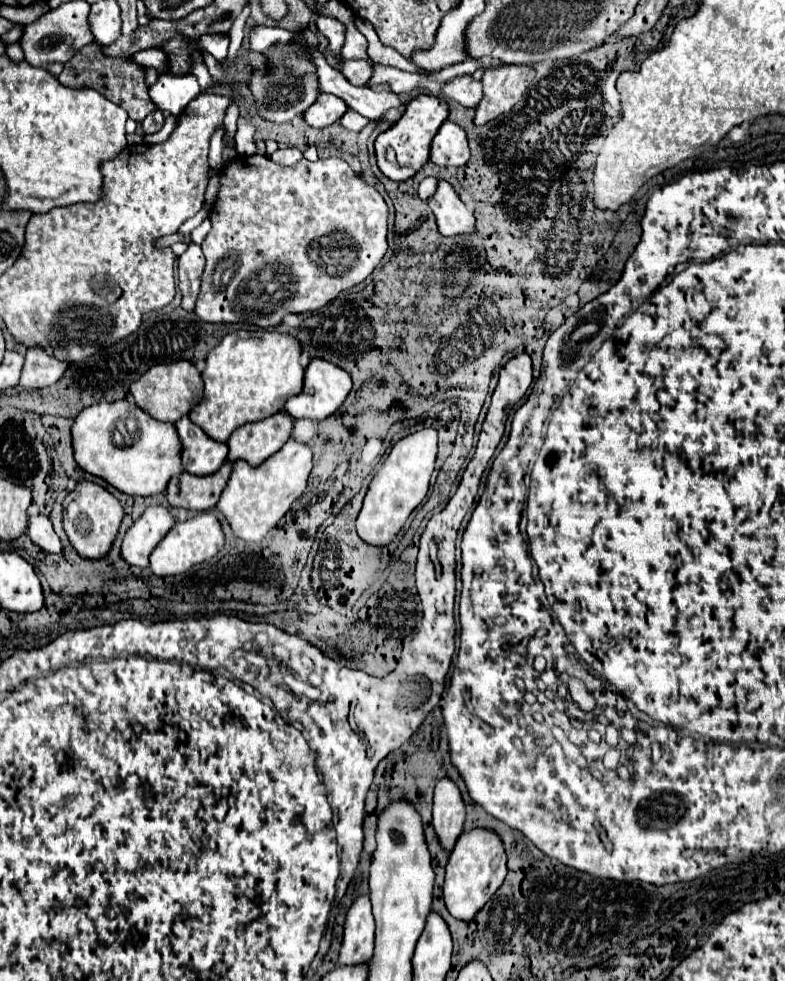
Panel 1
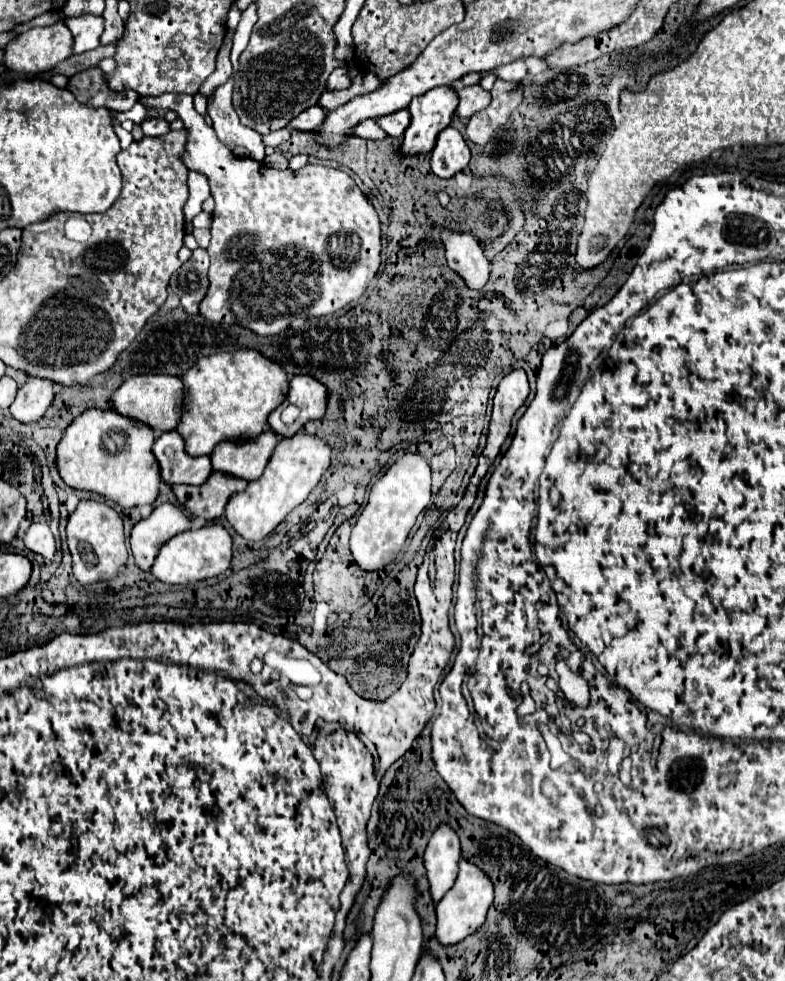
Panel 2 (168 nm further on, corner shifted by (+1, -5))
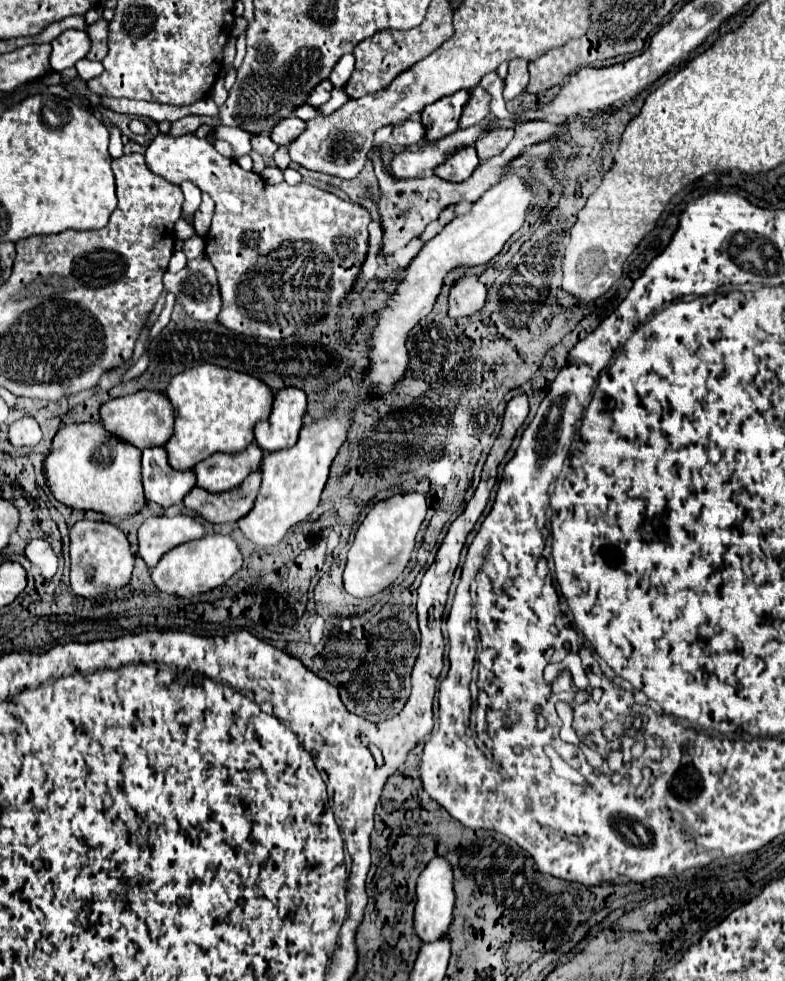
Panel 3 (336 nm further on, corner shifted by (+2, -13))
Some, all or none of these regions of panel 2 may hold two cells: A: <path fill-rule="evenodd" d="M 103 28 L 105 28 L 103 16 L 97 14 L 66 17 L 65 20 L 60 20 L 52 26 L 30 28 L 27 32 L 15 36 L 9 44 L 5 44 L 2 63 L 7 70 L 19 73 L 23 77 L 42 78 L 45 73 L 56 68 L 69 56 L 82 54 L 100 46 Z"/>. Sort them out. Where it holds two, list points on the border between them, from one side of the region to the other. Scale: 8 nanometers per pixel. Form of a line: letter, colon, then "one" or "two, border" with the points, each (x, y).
A: two, border (65, 20), (65, 25), (73, 36), (73, 54)

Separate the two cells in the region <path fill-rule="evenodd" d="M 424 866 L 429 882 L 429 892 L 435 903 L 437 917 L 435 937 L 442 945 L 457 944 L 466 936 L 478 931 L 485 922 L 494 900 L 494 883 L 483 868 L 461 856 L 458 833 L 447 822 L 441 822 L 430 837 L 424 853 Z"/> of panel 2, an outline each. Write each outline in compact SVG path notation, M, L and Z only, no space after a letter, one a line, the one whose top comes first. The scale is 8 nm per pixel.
M442 821L430 837L423 859L434 903L438 903L454 885L461 858L458 833Z
M462 857L458 862L458 874L449 892L435 903L437 917L435 937L442 945L457 944L466 936L478 931L485 922L490 905L494 900L494 883L483 868L471 863L471 859Z

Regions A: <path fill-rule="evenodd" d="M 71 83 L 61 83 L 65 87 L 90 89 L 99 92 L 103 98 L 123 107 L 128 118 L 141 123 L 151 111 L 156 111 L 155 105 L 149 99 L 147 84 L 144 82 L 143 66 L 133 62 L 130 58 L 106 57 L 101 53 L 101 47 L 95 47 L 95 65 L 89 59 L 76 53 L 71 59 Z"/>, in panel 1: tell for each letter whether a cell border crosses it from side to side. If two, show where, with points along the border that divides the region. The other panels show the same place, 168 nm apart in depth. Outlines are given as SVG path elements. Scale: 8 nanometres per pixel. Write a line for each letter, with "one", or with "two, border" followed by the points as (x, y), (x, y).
A: one

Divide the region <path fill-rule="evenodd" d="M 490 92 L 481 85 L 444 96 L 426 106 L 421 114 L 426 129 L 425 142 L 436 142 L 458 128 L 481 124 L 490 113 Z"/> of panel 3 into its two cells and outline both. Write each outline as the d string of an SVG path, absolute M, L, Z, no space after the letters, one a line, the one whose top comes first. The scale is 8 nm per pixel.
M481 85L470 89L470 99L466 106L463 107L463 113L458 122L458 128L466 129L481 124L490 113L490 92L485 90Z
M464 89L444 96L425 107L421 114L422 124L426 129L425 142L436 142L458 130L463 107L466 106L470 96L470 89Z

